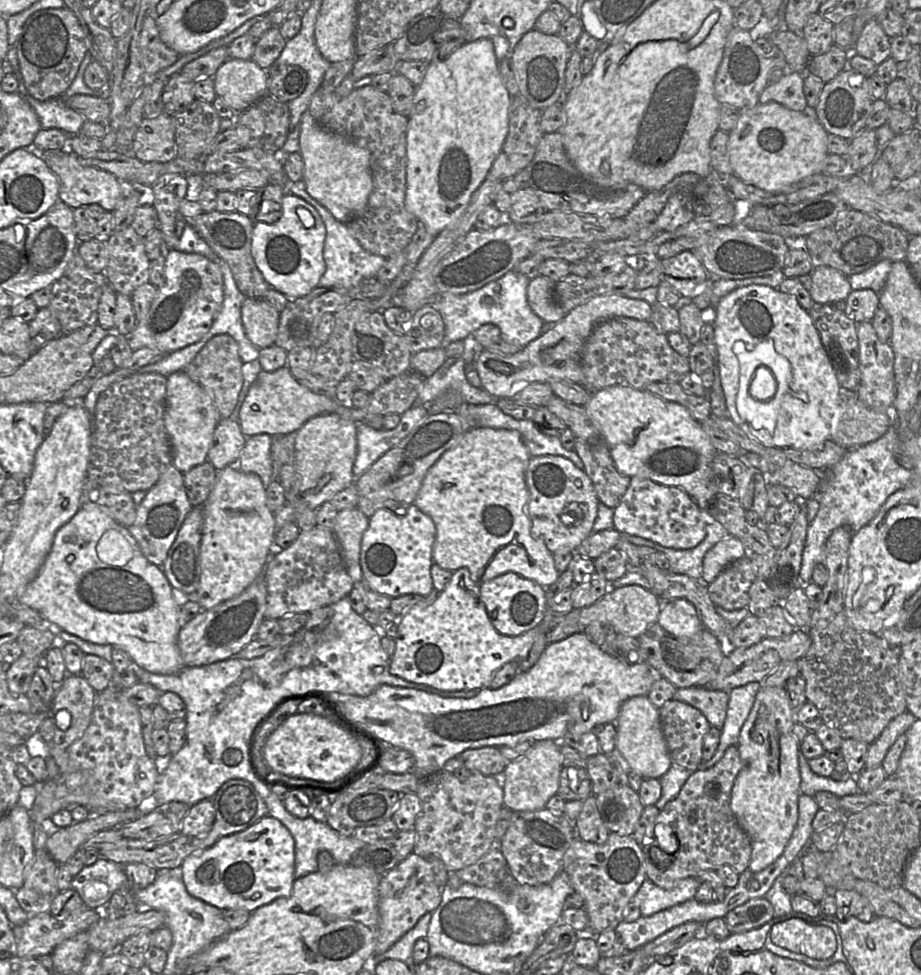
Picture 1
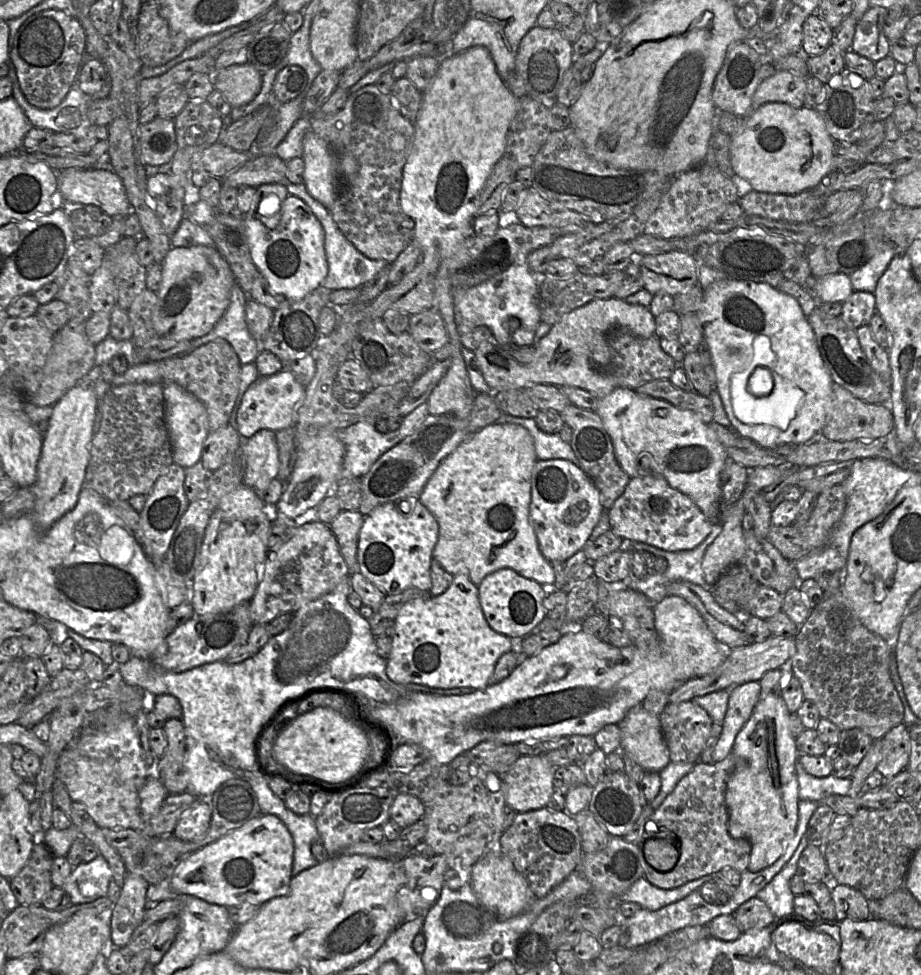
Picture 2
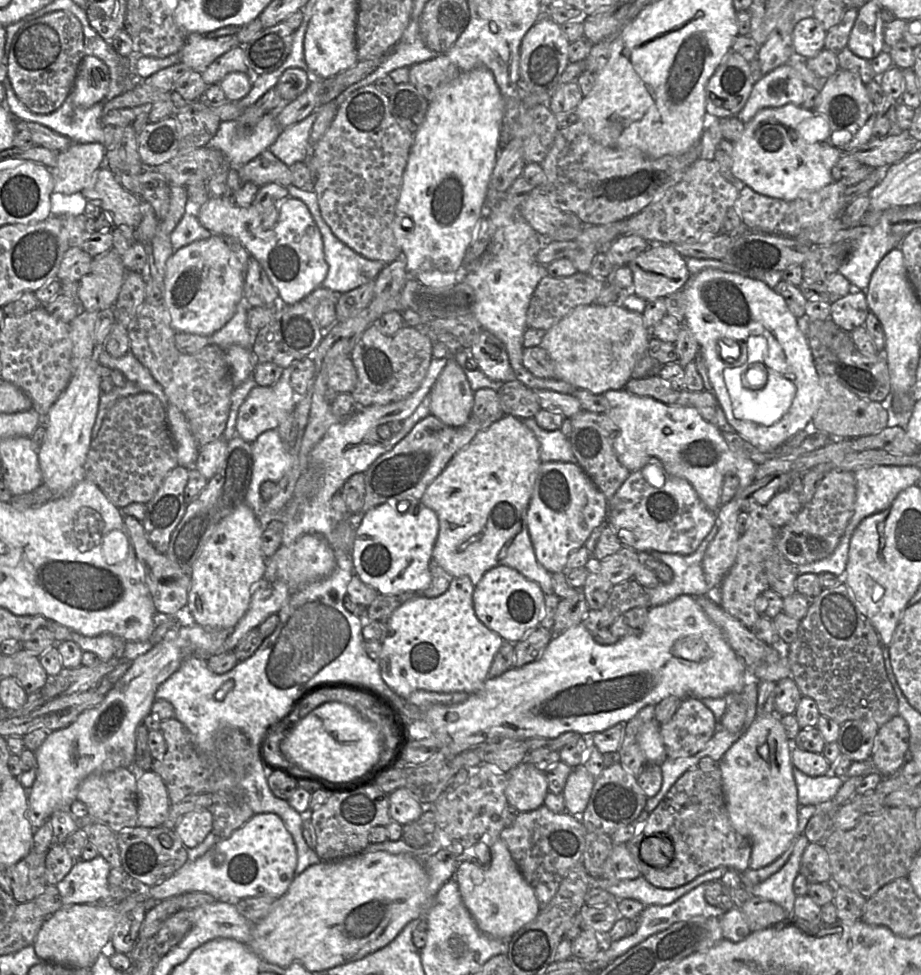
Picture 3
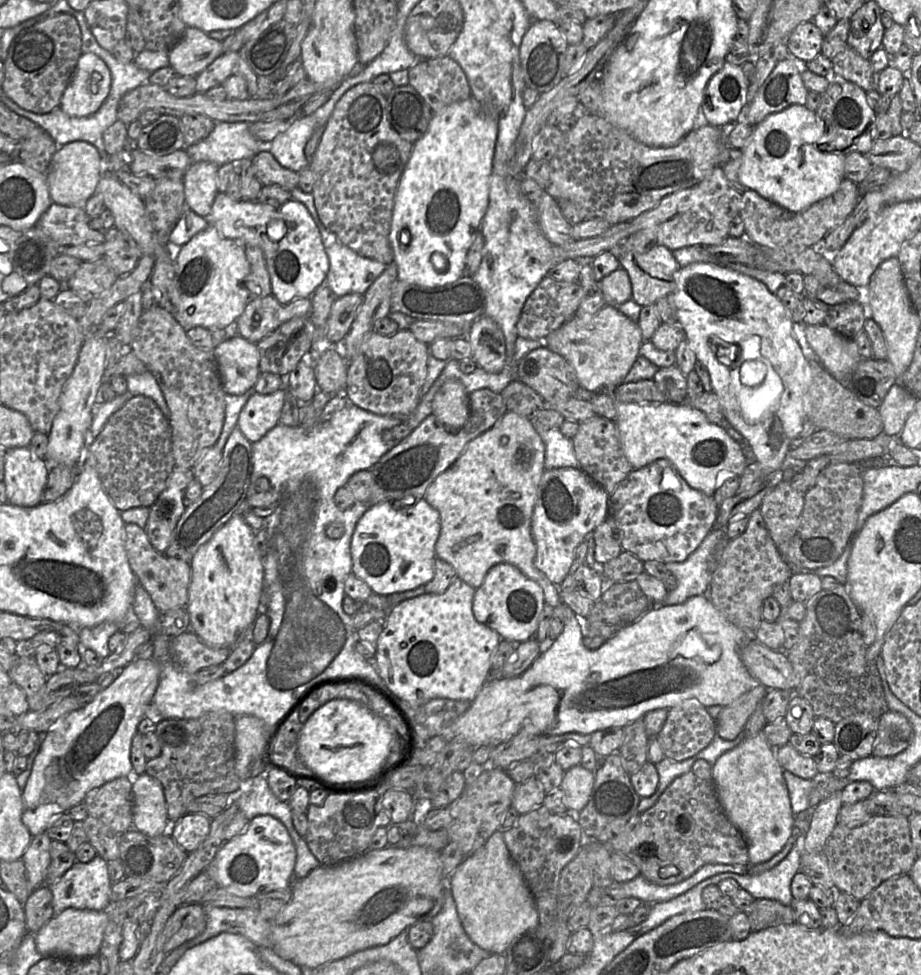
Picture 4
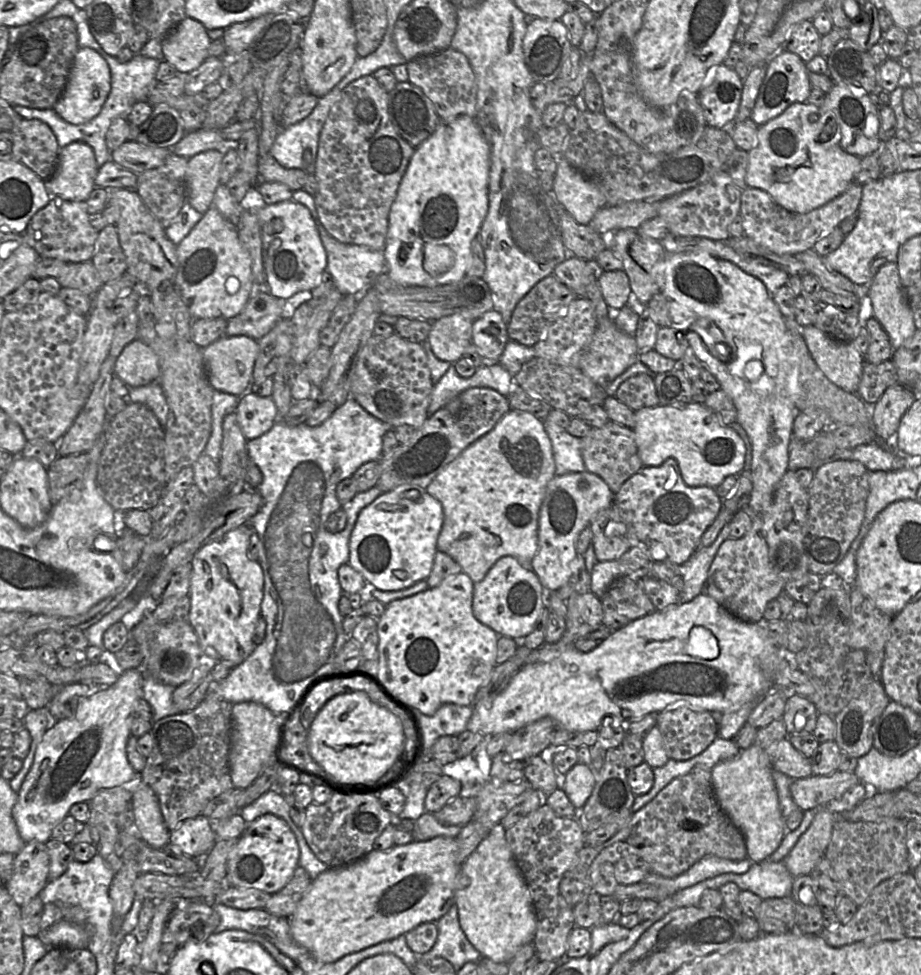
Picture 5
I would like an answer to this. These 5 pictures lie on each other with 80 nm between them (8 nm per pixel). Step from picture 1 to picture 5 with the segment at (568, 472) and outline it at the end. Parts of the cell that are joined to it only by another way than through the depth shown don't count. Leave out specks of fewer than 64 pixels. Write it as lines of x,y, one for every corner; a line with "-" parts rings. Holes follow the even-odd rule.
586,471
555,475
550,480
539,510
538,549
530,565
546,592
570,583
576,540
598,512
612,506
614,494
601,478

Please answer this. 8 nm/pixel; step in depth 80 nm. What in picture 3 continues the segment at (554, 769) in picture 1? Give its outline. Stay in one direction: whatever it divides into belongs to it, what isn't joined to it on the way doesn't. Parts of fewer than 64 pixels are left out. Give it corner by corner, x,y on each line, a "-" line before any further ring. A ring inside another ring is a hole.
525,760
508,773
506,799
519,812
529,812
542,806
548,792
544,771

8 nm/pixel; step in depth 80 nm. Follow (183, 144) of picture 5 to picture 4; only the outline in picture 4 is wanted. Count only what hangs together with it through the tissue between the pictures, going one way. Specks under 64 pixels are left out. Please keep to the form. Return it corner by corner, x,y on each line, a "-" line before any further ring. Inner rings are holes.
218,121
208,137
185,148
185,151
193,162
208,161
218,166
253,159
266,150
267,143
251,133
250,125
250,122

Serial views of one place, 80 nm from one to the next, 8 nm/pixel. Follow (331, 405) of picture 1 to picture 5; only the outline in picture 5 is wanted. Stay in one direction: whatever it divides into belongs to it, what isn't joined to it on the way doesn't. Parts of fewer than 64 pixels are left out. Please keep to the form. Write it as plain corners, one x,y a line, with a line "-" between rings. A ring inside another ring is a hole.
249,392
240,397
236,409
237,420
247,440
253,440
268,432
280,420
277,406
270,397

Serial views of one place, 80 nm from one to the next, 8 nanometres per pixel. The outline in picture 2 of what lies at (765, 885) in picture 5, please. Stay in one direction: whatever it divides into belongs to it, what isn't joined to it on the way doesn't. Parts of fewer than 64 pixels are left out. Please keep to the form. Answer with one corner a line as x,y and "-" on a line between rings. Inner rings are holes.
805,834
788,863
756,895
768,906
775,919
786,918
793,914
794,895
790,890
790,880
796,874
798,860
809,842

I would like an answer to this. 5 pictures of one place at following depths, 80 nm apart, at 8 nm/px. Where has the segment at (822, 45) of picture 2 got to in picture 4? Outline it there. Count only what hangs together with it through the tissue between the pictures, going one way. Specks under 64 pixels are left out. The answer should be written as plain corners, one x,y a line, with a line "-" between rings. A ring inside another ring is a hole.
813,21
800,23
787,40
790,57
799,63
813,60
821,53
824,37

